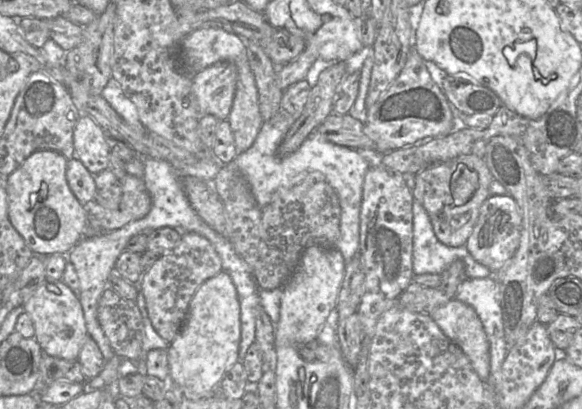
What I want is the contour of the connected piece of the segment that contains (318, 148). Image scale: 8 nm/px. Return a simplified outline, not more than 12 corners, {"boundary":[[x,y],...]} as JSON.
{"boundary":[[295,118],[264,121],[233,162],[260,208],[278,190],[321,172],[339,198],[336,248],[359,252],[365,153],[316,132],[278,147]]}

